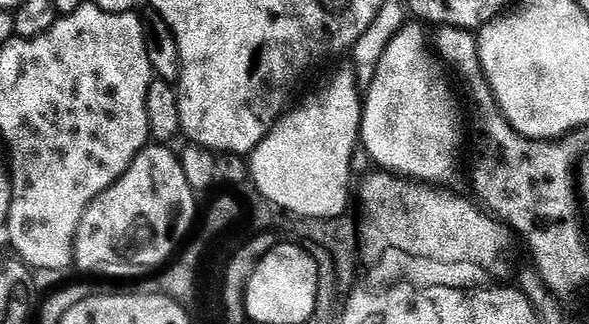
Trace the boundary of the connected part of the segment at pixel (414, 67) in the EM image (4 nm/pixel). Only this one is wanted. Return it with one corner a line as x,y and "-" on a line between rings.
408,24
400,32
396,32
392,44
388,44
388,49
384,52
384,57
380,59
380,68
376,68
376,80
372,80
370,89
365,91
364,105
362,107
362,133
360,135
361,145
365,153
370,155
370,161
379,171
389,172
402,180
409,180
414,184
433,184
432,182
446,182
454,174
454,169
458,166
457,150
464,146
464,114
458,111
458,98
454,95
454,90
450,87
450,82
446,79
447,71
440,61
437,53
432,49
431,39
426,38
426,34
421,30
421,25

